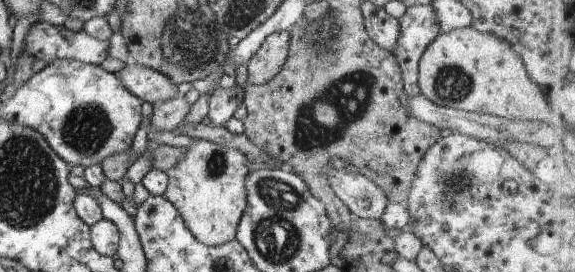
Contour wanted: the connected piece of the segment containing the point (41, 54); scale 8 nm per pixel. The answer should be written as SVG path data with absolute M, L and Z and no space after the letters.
M43 19L34 22L25 35L23 53L29 54L35 60L51 62L54 60L69 59L80 60L81 62L100 65L109 55L110 42L102 41L92 37L83 29L73 31L62 25L54 25Z

